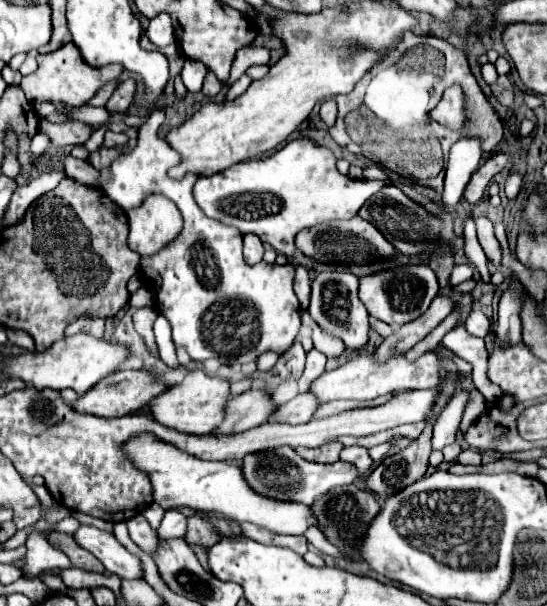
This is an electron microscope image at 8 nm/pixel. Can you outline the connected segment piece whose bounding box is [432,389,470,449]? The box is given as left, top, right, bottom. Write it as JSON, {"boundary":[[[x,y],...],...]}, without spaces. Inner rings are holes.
{"boundary":[[[460,389],[452,397],[452,401],[442,409],[442,413],[438,415],[438,421],[434,423],[434,437],[432,437],[434,449],[444,449],[446,445],[456,441],[458,427],[460,427],[460,421],[462,421],[462,413],[464,413],[468,401],[470,401],[470,393]]]}

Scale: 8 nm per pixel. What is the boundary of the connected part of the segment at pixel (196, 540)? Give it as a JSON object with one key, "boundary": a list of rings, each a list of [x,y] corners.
{"boundary":[[[188,517],[188,533],[186,533],[186,541],[190,545],[204,545],[204,547],[212,547],[216,541],[220,539],[220,535],[212,529],[210,523],[206,523],[200,517]]]}

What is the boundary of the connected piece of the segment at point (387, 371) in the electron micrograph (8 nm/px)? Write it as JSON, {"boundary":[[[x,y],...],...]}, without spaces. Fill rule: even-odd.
{"boundary":[[[434,353],[422,355],[418,361],[410,363],[406,357],[390,359],[388,363],[374,363],[372,355],[356,355],[354,359],[344,361],[332,371],[324,371],[314,383],[310,385],[310,393],[316,397],[318,403],[328,403],[334,399],[356,399],[356,401],[370,401],[386,393],[398,393],[408,389],[436,389],[440,383],[440,363]]]}

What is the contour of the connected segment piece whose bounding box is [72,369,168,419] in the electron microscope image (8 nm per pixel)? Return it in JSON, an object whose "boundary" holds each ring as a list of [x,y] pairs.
{"boundary":[[[118,369],[116,373],[112,373],[112,377],[104,377],[104,381],[96,383],[88,393],[84,393],[82,397],[78,397],[72,407],[80,413],[88,413],[88,415],[96,415],[96,417],[104,417],[104,419],[112,419],[112,417],[124,417],[130,415],[134,411],[138,411],[140,407],[148,405],[152,397],[160,395],[162,391],[166,391],[166,383],[158,381],[152,373],[146,371],[124,371]]]}

